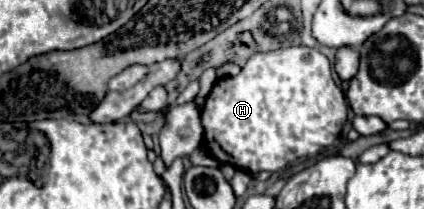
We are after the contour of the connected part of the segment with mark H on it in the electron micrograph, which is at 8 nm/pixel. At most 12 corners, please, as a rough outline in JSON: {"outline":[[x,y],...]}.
{"outline":[[309,46],[213,84],[209,154],[277,172],[333,146],[347,102]]}

